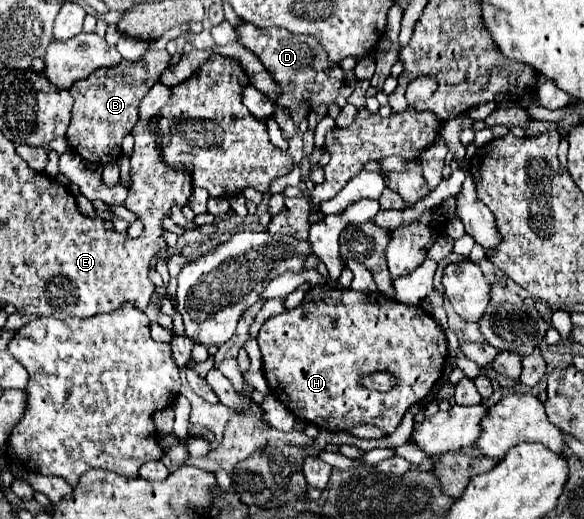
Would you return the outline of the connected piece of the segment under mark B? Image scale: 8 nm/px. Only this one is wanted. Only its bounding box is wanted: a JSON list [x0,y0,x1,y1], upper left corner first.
[66,50,170,164]

